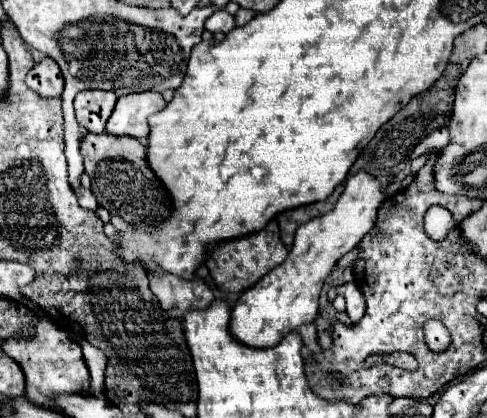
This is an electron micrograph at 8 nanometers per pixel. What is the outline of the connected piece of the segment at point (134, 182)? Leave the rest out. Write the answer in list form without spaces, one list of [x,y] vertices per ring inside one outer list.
[[[87,131],[81,141],[85,173],[91,177],[91,191],[97,203],[103,205],[109,213],[117,213],[133,225],[155,225],[167,219],[167,215],[171,215],[171,199],[155,173],[149,169],[145,151],[147,147],[139,139],[111,135],[107,131]]]

